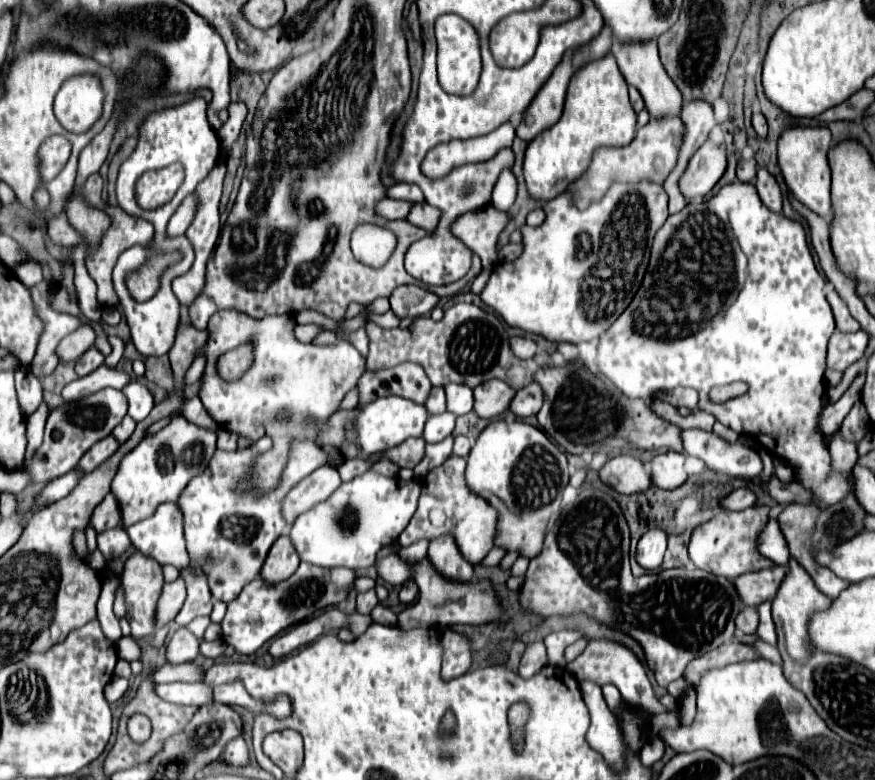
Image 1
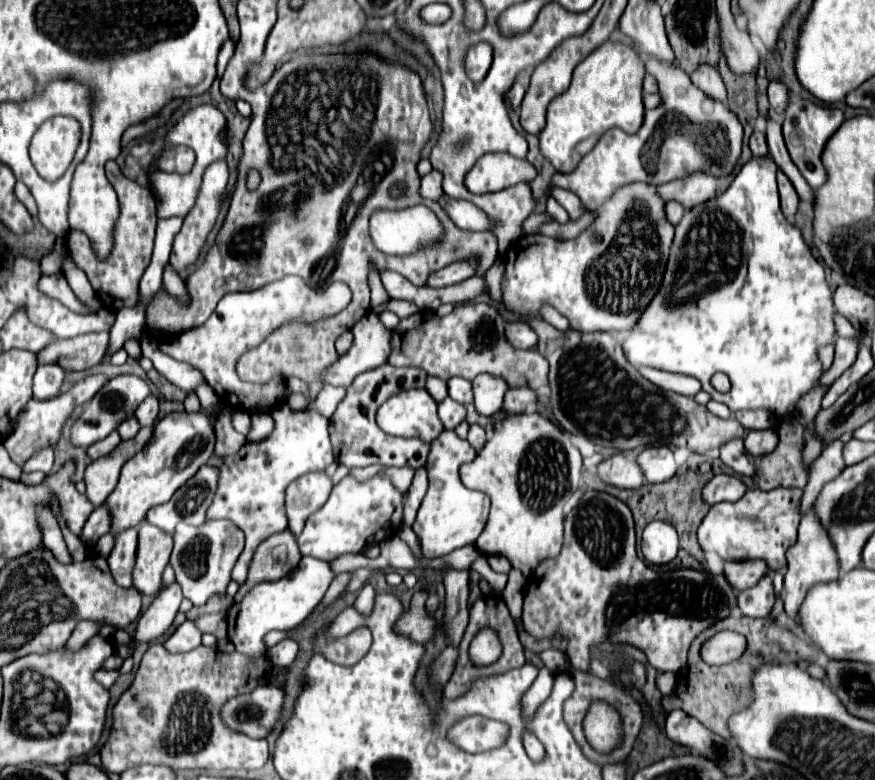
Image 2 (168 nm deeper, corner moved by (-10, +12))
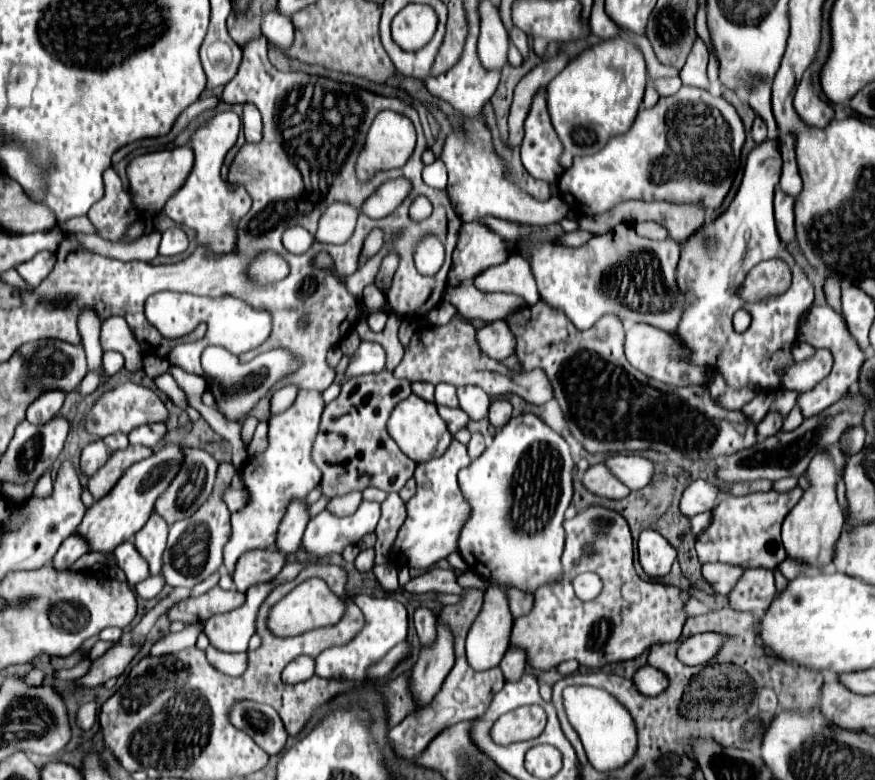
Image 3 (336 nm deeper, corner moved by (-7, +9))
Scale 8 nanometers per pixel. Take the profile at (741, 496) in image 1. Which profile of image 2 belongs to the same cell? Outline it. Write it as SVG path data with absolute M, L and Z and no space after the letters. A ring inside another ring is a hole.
M718 474L714 476L706 488L702 490L702 498L708 504L718 504L718 502L736 502L746 494L746 484L736 478L736 476L728 476L728 474Z

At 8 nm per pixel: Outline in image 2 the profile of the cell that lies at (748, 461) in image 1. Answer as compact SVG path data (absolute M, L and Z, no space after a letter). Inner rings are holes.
M752 430L746 436L746 450L750 456L764 456L774 452L778 446L778 434L776 430Z

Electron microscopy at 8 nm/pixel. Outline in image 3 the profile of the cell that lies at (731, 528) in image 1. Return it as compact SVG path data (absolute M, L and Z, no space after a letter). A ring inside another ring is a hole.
M795 487L787 493L767 491L749 493L743 497L727 495L715 509L711 525L697 535L697 555L701 563L727 563L739 567L765 567L775 569L785 557L785 547L781 543L781 523L789 509L795 507L803 489Z

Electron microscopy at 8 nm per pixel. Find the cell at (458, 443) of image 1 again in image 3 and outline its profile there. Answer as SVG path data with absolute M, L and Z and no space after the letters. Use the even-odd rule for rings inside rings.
M473 433L471 435L471 441L467 445L467 451L469 451L469 457L471 459L477 459L485 451L485 439L483 439L481 433Z

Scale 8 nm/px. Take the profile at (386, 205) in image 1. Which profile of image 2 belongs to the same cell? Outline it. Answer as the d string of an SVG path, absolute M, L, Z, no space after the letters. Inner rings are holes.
M432 170L430 174L426 174L424 178L422 178L422 182L420 182L420 196L422 198L430 198L430 200L438 200L440 196L442 196L442 188L440 188L440 184L442 184L442 176L440 176L440 172L436 172L436 170Z

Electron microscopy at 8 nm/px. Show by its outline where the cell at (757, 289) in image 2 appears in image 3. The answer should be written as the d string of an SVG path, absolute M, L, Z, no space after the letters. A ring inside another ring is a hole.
M767 139L749 153L741 187L729 209L697 231L697 235L691 235L693 243L685 241L681 245L677 283L683 295L689 297L689 307L683 313L675 335L685 347L687 359L697 365L719 369L725 375L727 385L737 389L747 383L759 385L761 389L781 387L777 369L793 363L791 347L797 339L799 317L813 305L813 285L787 253L775 229L773 191L779 177L779 145L777 141ZM765 259L781 259L791 267L791 287L781 297L767 297L759 303L741 301L737 297L737 287L743 283L745 275ZM741 307L751 311L751 325L747 331L737 333L731 319Z

